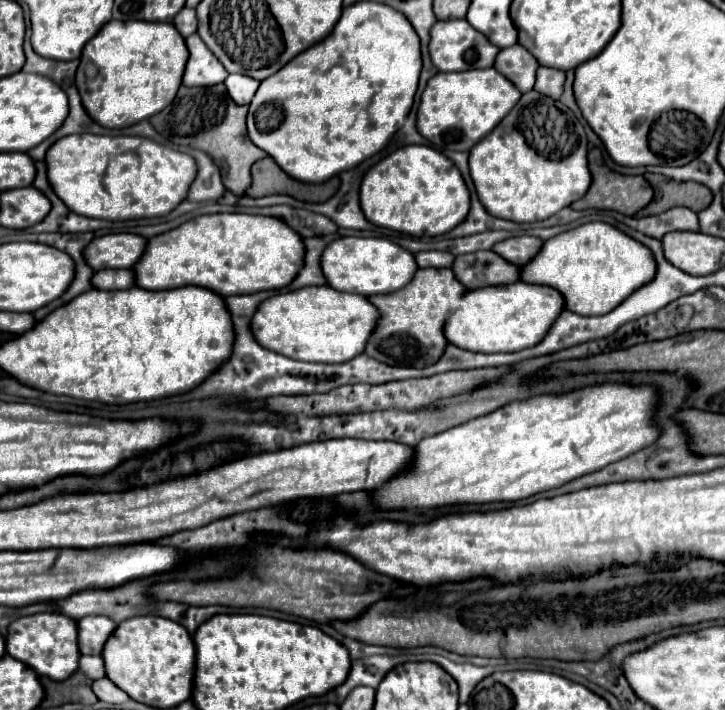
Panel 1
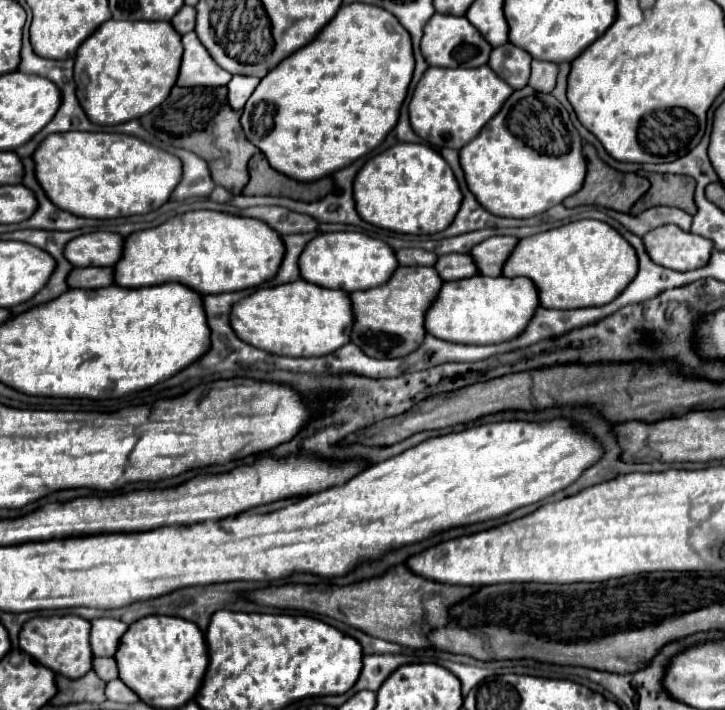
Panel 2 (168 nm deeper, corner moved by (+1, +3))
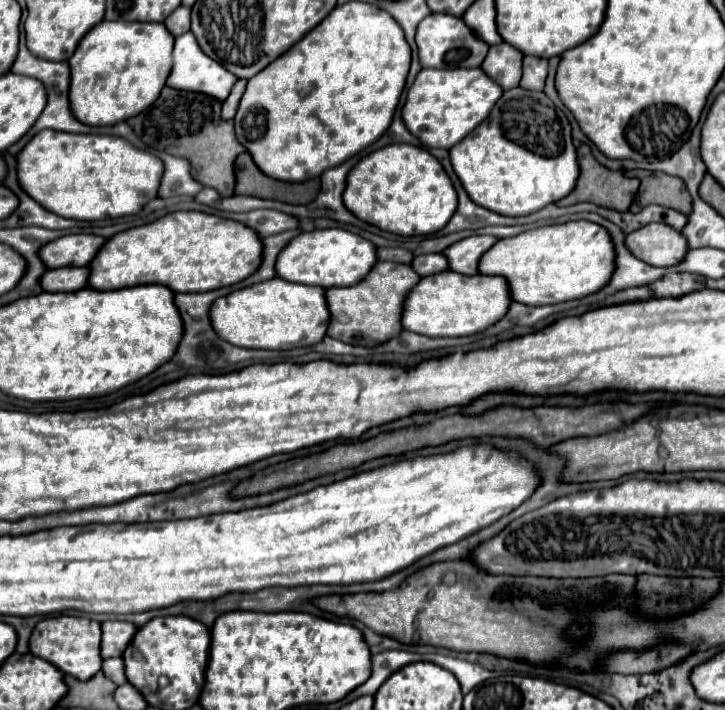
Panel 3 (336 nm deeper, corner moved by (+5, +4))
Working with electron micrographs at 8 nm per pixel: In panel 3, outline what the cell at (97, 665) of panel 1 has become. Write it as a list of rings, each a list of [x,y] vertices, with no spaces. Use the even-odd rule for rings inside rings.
[[[110,658],[102,662],[102,672],[106,678],[110,678],[114,684],[124,684],[126,676],[124,676],[124,662],[122,658]]]

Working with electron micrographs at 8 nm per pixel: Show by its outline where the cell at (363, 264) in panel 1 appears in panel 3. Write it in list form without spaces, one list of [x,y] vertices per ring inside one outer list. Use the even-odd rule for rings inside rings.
[[[328,228],[328,230],[312,230],[312,232],[302,232],[296,236],[286,250],[282,250],[282,256],[278,256],[278,276],[288,280],[288,282],[298,282],[298,284],[312,284],[312,286],[322,286],[322,288],[334,288],[334,286],[354,286],[360,280],[366,278],[366,274],[374,268],[378,262],[376,246],[342,228]]]

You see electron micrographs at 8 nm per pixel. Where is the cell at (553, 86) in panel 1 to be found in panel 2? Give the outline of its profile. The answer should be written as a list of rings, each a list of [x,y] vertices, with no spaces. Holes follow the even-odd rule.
[[[532,61],[532,75],[528,85],[532,89],[538,89],[540,93],[552,93],[556,85],[556,75],[558,75],[558,65],[548,63],[548,61]]]

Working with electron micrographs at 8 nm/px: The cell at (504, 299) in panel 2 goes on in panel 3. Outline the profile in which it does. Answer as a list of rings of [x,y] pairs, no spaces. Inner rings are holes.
[[[440,272],[438,276],[426,276],[414,286],[404,302],[402,326],[422,336],[456,338],[484,332],[500,322],[512,304],[510,284],[502,276],[466,276],[458,272]]]

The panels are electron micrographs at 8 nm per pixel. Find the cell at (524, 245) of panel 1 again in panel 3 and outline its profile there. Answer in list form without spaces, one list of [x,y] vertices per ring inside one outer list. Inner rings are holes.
[[[470,236],[464,238],[450,248],[446,248],[442,254],[450,256],[450,268],[460,274],[480,274],[478,272],[478,262],[480,258],[498,242],[496,236]]]

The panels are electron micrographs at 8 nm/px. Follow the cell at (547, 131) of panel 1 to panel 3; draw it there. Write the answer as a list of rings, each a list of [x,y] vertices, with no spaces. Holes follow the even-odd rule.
[[[522,88],[506,90],[492,108],[490,116],[450,150],[450,160],[468,196],[476,204],[482,204],[482,208],[490,208],[502,216],[526,216],[552,202],[558,202],[570,190],[574,190],[580,174],[568,118],[558,114],[552,100],[544,92],[530,92]]]

